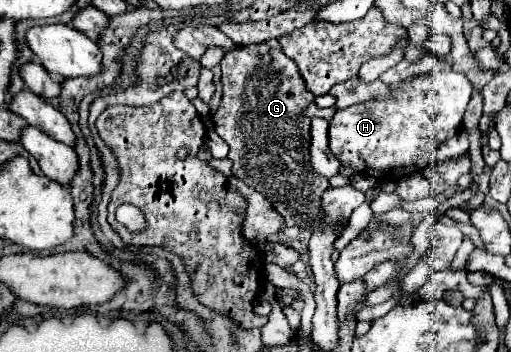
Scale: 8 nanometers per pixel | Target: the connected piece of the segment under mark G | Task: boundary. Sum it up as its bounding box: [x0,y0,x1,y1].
[211,40,329,230]

